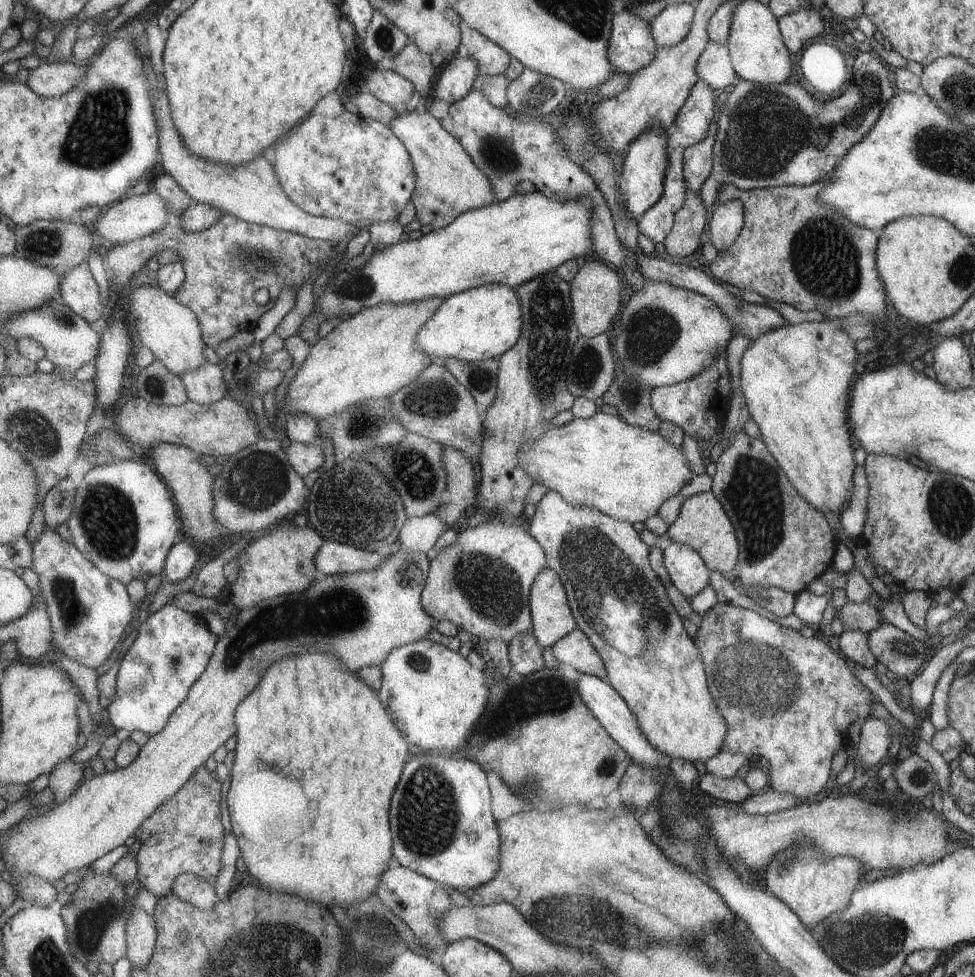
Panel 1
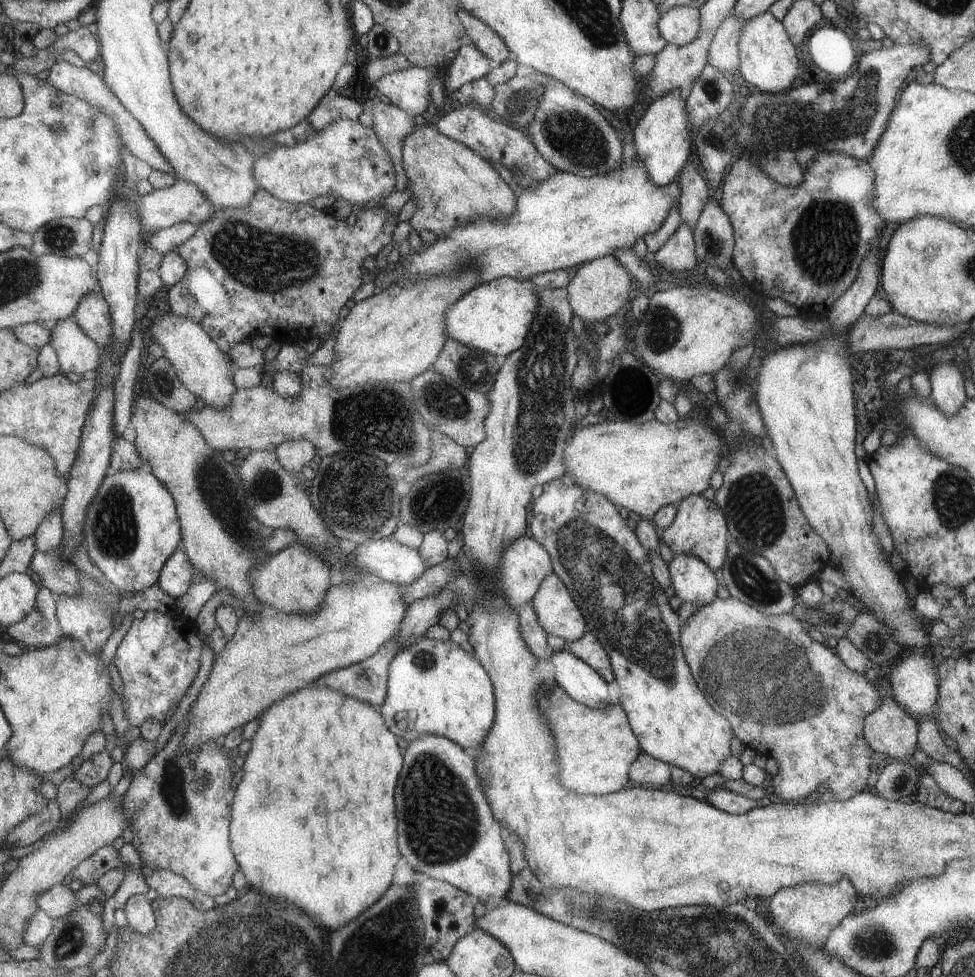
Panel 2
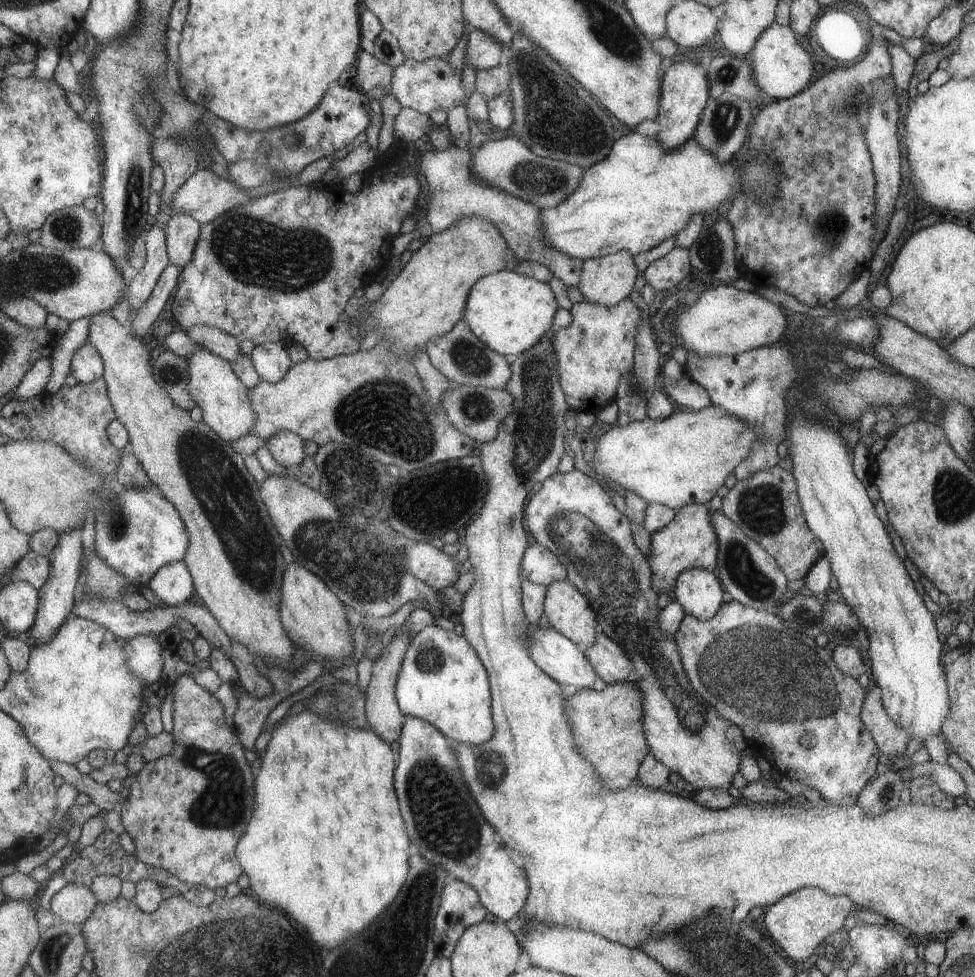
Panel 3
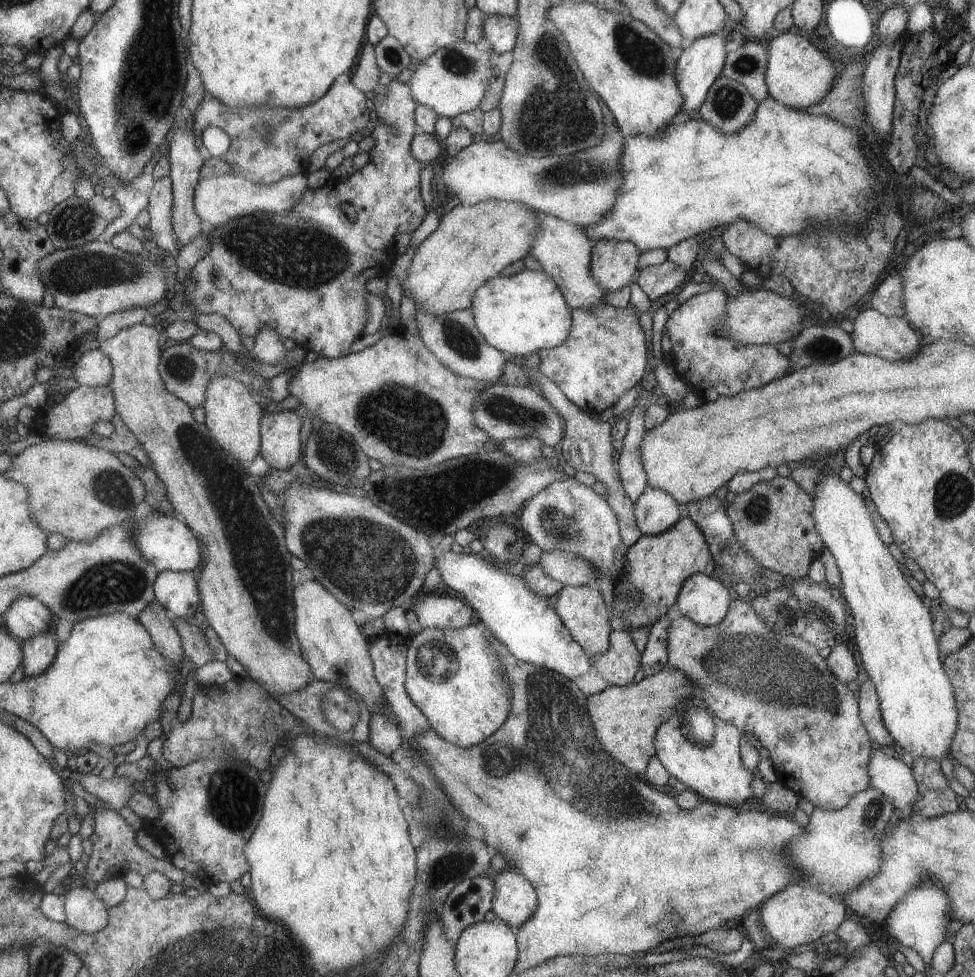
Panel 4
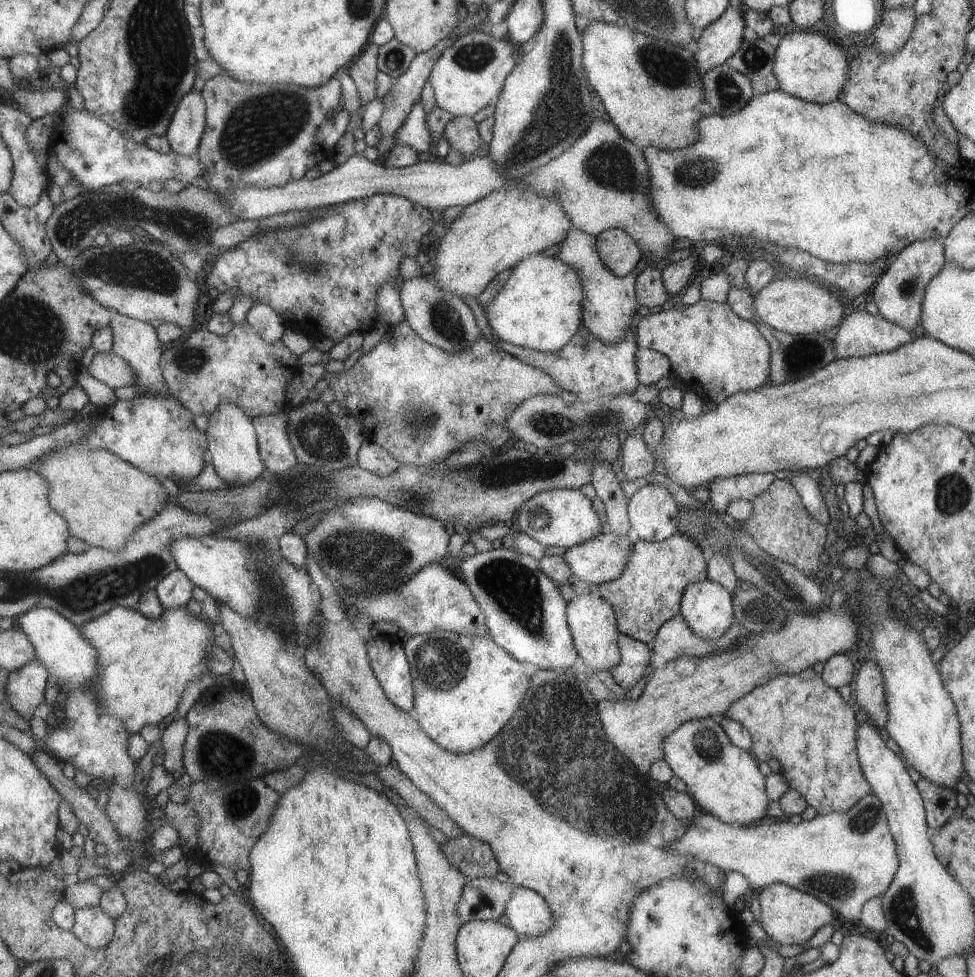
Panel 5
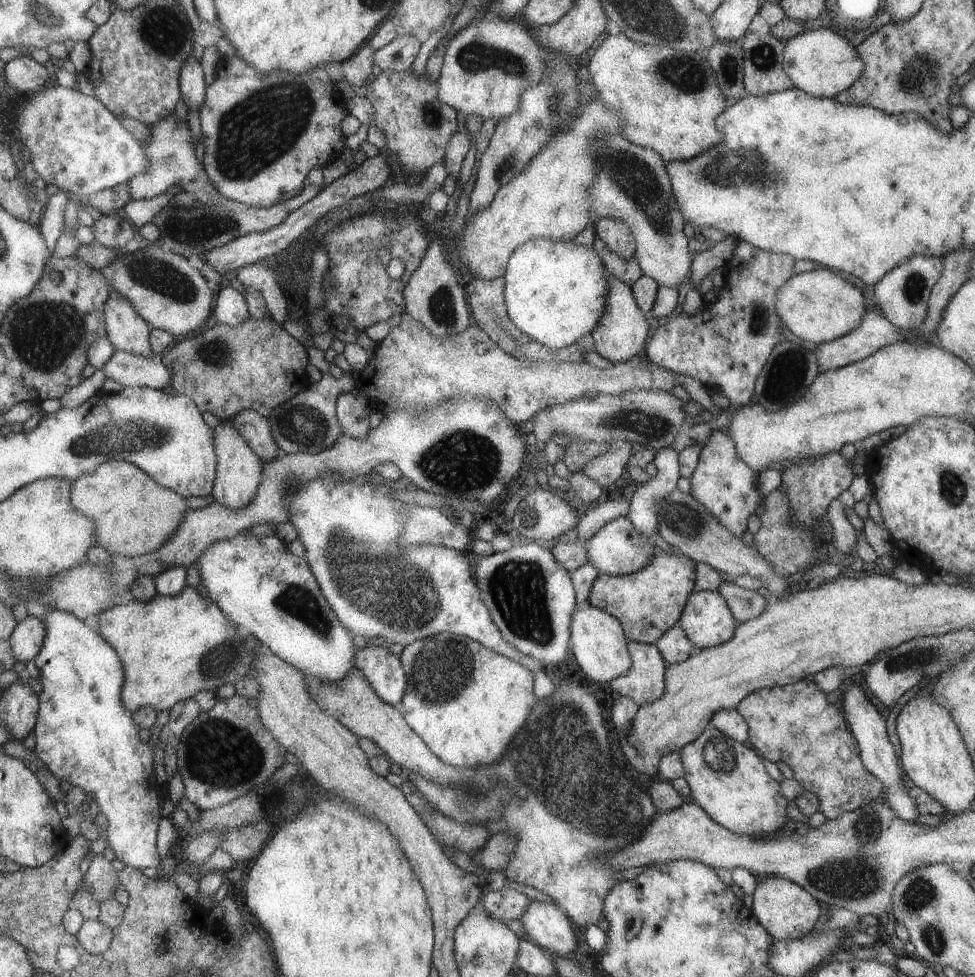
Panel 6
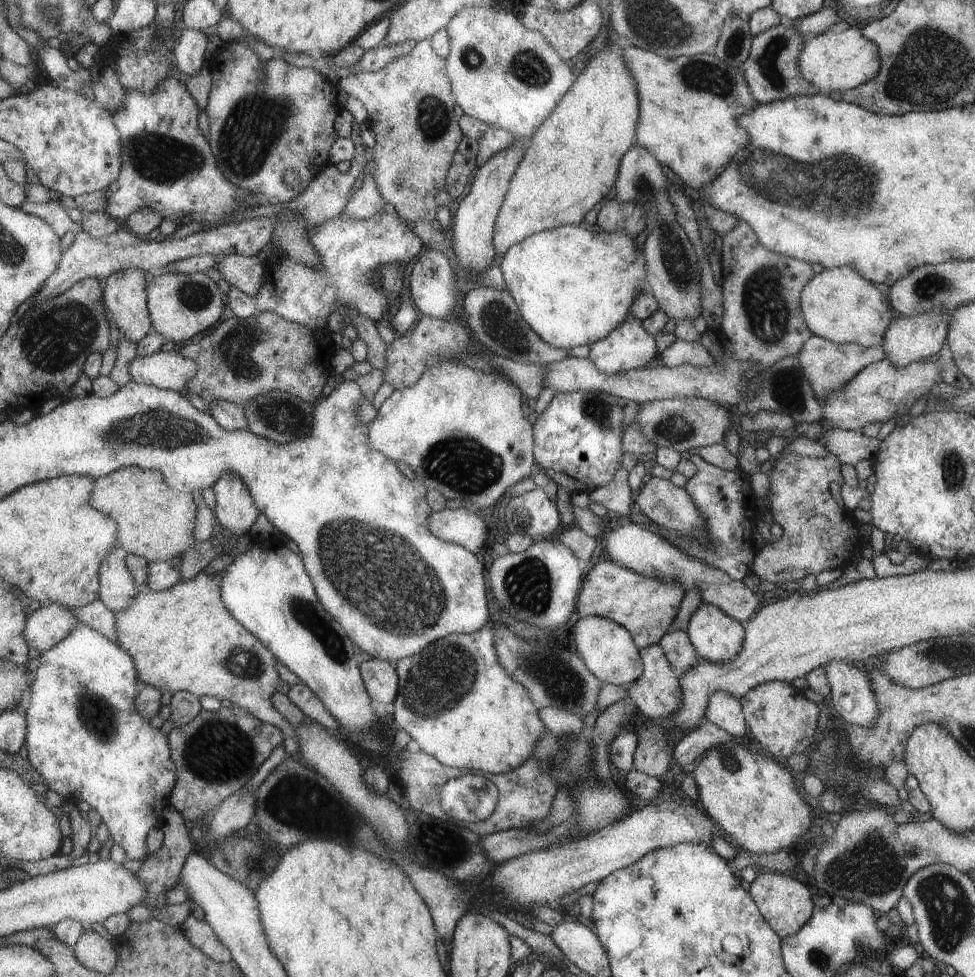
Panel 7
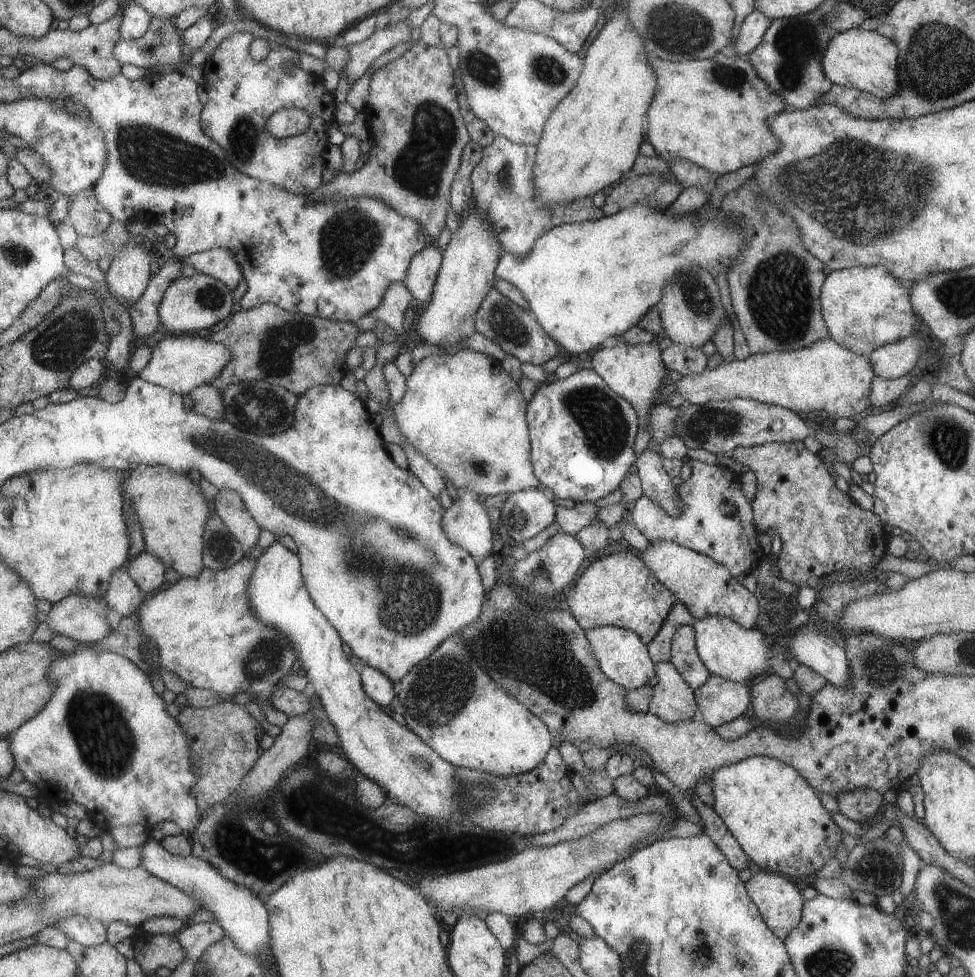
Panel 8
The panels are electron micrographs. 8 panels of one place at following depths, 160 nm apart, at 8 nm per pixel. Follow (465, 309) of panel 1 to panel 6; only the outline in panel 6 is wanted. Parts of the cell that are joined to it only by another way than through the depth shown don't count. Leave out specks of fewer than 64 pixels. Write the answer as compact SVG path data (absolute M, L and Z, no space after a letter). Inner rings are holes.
M531 238L511 254L502 279L504 280L503 308L506 310L507 318L510 318L521 334L526 334L527 338L530 338L531 343L554 350L566 348L577 343L582 335L591 333L603 314L607 293L605 269L592 248L585 248L566 240Z

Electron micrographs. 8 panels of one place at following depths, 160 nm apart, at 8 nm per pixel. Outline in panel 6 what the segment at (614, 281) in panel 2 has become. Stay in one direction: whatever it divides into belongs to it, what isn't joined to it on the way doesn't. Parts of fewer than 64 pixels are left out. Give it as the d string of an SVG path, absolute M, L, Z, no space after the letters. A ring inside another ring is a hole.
M603 218L593 225L595 229L595 237L599 239L602 246L605 246L609 252L612 252L613 257L619 257L621 260L629 260L635 256L636 252L636 242L634 241L634 236L631 234L627 224L623 222L611 220L611 218Z

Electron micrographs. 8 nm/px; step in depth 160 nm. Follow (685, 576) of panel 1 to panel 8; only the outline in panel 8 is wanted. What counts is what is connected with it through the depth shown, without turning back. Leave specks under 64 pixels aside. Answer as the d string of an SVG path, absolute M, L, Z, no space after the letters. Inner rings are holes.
M709 614L705 618L695 619L691 624L694 628L695 650L703 667L717 677L730 682L749 684L766 674L777 674L783 679L794 676L795 660L787 660L777 646L777 640L769 640L759 630L745 629L729 618Z

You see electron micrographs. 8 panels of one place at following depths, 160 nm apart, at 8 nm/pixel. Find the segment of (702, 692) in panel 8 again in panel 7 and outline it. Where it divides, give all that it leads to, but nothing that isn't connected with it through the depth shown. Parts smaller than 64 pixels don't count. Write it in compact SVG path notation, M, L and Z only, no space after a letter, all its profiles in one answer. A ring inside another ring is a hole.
M718 690L710 694L704 718L727 731L734 740L741 740L747 728L740 700L727 691Z

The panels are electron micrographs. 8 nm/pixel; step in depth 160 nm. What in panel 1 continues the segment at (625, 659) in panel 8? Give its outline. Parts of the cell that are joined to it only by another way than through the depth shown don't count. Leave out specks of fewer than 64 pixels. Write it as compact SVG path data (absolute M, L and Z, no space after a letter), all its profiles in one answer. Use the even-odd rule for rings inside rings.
M545 566L530 590L532 633L544 648L577 628L566 589L554 570Z

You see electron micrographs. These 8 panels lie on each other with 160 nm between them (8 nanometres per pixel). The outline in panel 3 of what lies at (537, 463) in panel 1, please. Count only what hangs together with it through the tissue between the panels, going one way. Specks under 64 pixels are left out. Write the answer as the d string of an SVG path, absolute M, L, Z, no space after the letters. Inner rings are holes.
M711 403L709 406L696 411L675 409L669 416L667 416L666 419L661 419L660 421L650 419L646 416L640 421L631 421L629 424L622 427L613 426L607 432L603 433L596 441L592 442L596 443L596 445L585 442L585 454L588 465L595 468L595 470L599 473L599 477L614 480L625 490L625 492L631 491L637 493L648 503L663 503L665 506L678 510L681 509L682 506L690 505L691 503L695 503L696 505L707 505L709 500L715 496L717 488L723 485L725 477L733 473L735 468L743 462L745 458L747 458L750 454L752 444L757 440L758 434L752 429L752 426L749 423L742 421L739 417L736 417L731 413L725 413L720 406Z

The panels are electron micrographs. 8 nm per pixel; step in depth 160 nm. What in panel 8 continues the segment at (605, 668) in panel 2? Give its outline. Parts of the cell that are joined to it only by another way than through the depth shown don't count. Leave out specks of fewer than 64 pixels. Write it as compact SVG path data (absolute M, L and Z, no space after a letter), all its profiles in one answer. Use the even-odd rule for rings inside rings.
M668 662L654 663L658 680L651 690L648 713L665 723L687 721L698 716L697 700L682 676Z

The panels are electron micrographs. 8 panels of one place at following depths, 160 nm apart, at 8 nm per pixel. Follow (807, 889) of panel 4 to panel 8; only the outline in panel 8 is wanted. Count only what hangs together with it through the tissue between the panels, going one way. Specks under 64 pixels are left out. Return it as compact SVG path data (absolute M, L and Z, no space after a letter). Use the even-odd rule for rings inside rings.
M762 869L749 878L746 886L763 922L779 939L785 939L802 917L803 902L797 888L781 874Z

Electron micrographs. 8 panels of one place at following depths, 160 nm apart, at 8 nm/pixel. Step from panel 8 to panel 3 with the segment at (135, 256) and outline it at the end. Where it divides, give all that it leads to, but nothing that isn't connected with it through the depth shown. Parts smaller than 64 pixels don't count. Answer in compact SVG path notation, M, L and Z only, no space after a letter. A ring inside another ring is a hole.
M110 312L100 313L91 317L94 321L90 326L90 341L97 347L97 350L102 354L103 362L106 364L106 372L104 374L105 380L109 387L109 398L115 407L118 419L127 427L128 442L131 443L133 455L139 461L139 464L144 468L148 474L148 479L155 489L163 494L166 499L175 507L178 514L182 517L185 523L187 534L189 535L189 546L186 550L183 562L189 568L190 574L193 576L194 590L203 601L205 608L214 616L217 624L226 632L231 643L243 645L252 655L256 656L256 660L266 659L271 663L282 663L287 665L292 662L294 658L294 646L289 635L284 630L280 618L280 589L282 588L283 573L286 570L286 564L283 562L281 550L279 545L281 536L279 536L274 523L272 522L268 510L262 501L254 476L247 470L245 466L243 455L235 453L231 449L230 443L219 438L218 434L212 428L209 428L202 421L193 421L189 417L189 412L183 410L173 402L172 398L158 385L153 377L152 364L149 363L149 352L145 349L145 345L139 337L136 337L129 325L121 324L119 320L112 318Z

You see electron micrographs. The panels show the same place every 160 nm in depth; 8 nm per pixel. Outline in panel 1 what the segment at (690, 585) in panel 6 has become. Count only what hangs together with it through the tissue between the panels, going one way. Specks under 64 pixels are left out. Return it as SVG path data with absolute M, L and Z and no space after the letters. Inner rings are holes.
M710 491L697 493L684 500L678 517L668 526L667 536L673 543L681 543L694 548L712 571L729 572L738 560L738 541L731 524L723 510L722 503Z

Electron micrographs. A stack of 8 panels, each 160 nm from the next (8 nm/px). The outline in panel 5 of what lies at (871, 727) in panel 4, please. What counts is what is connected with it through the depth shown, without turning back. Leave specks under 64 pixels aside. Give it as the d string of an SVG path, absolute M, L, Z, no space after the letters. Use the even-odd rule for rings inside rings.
M869 658L855 676L855 700L860 712L868 716L875 728L884 728L887 719L883 677L877 662Z

